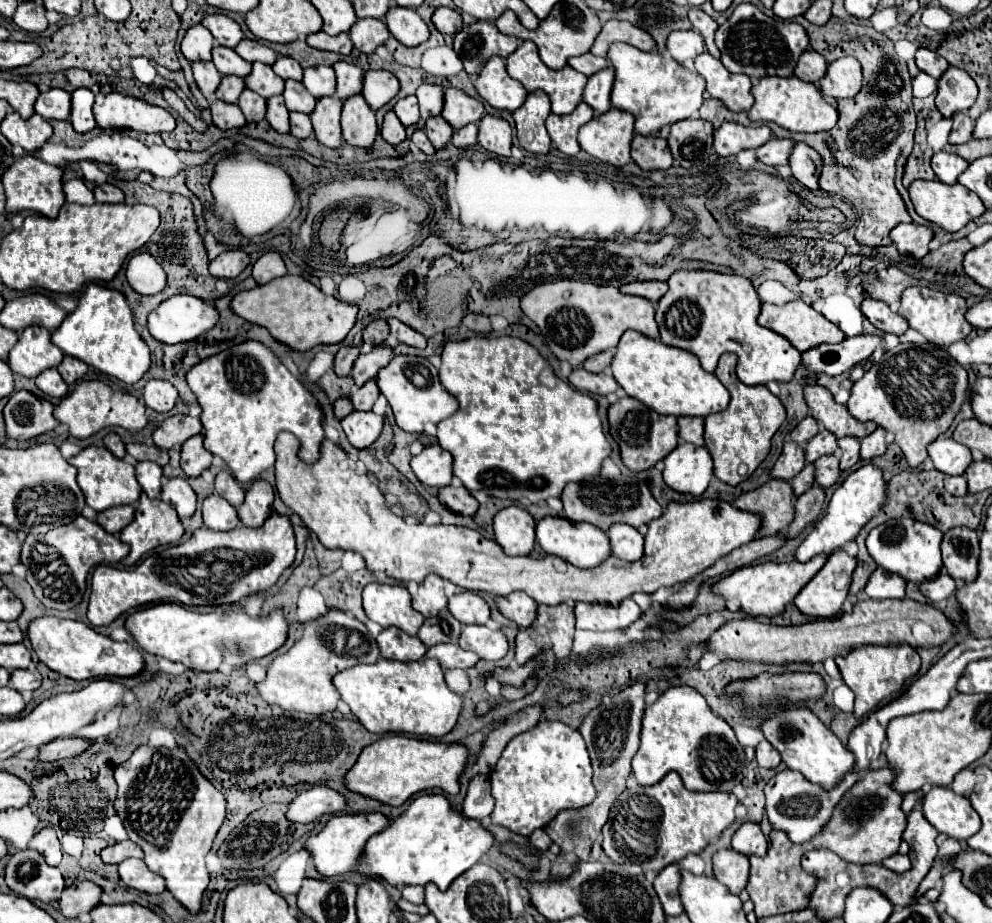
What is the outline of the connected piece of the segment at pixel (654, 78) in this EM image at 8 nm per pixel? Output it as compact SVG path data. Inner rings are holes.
M614 43L608 49L608 63L614 69L614 87L610 93L610 103L614 109L630 111L636 117L636 133L654 135L664 125L688 119L696 115L702 105L704 77L700 73L688 71L672 57L662 57L656 51L640 51L626 43Z

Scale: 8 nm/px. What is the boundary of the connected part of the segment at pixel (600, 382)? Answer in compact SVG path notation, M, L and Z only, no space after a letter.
M574 369L568 381L578 389L594 395L608 395L618 389L618 383L612 375L608 373L588 373L586 369Z

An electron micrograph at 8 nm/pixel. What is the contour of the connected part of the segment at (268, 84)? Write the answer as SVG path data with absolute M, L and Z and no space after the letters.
M254 63L252 73L246 77L246 87L256 91L258 95L262 95L264 99L270 99L274 95L282 95L284 79L280 79L272 71L272 67L262 65L262 63Z

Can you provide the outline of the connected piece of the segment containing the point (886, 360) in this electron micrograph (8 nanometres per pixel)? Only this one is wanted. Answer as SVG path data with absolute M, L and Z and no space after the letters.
M900 343L884 353L880 363L874 363L866 375L850 389L846 403L850 415L858 421L874 421L878 427L894 433L894 443L902 449L910 467L918 467L926 457L926 445L944 433L968 389L968 373L952 361L948 353L936 347L910 347Z

